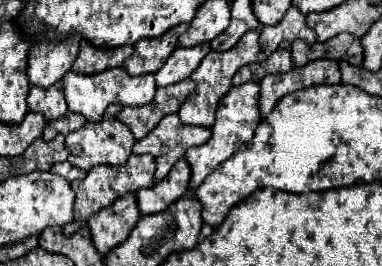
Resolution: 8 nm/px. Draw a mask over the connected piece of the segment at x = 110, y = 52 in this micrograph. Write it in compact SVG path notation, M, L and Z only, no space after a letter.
M80 42L80 54L72 66L72 72L78 74L98 74L114 66L122 66L126 58L130 58L134 52L132 46L120 46L120 48L96 48L90 42Z

